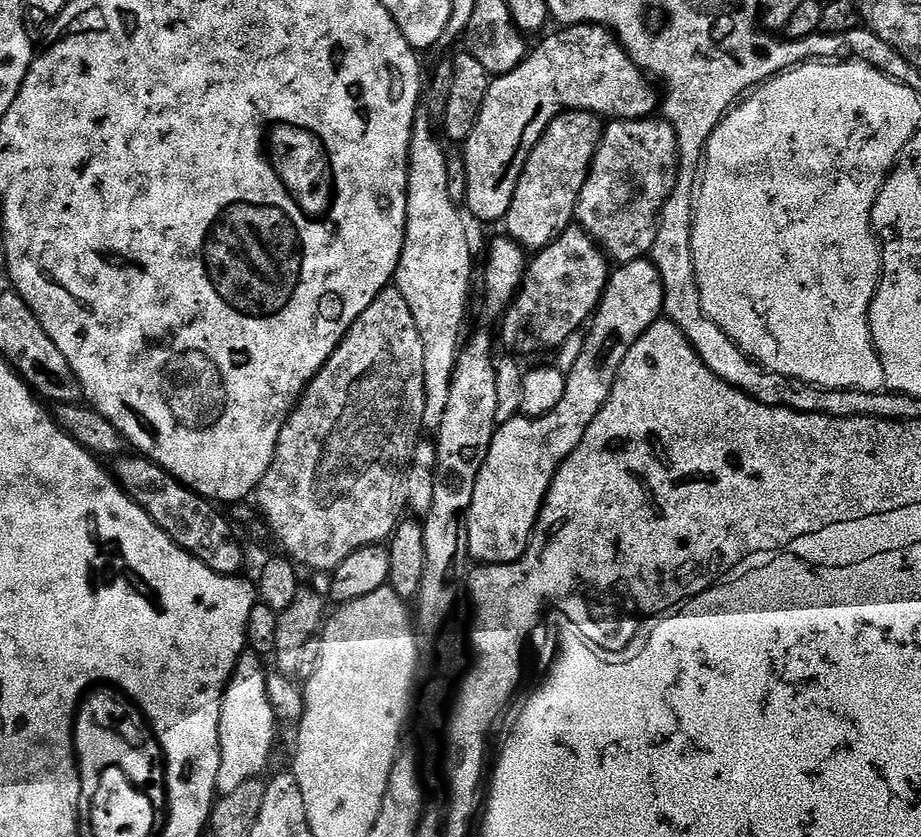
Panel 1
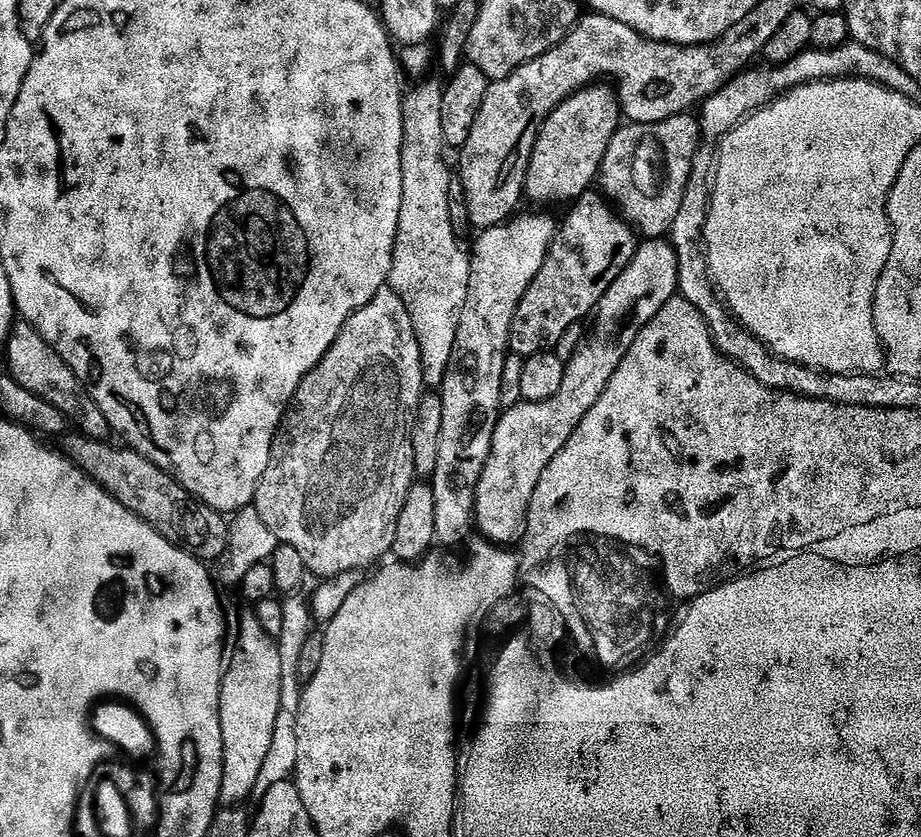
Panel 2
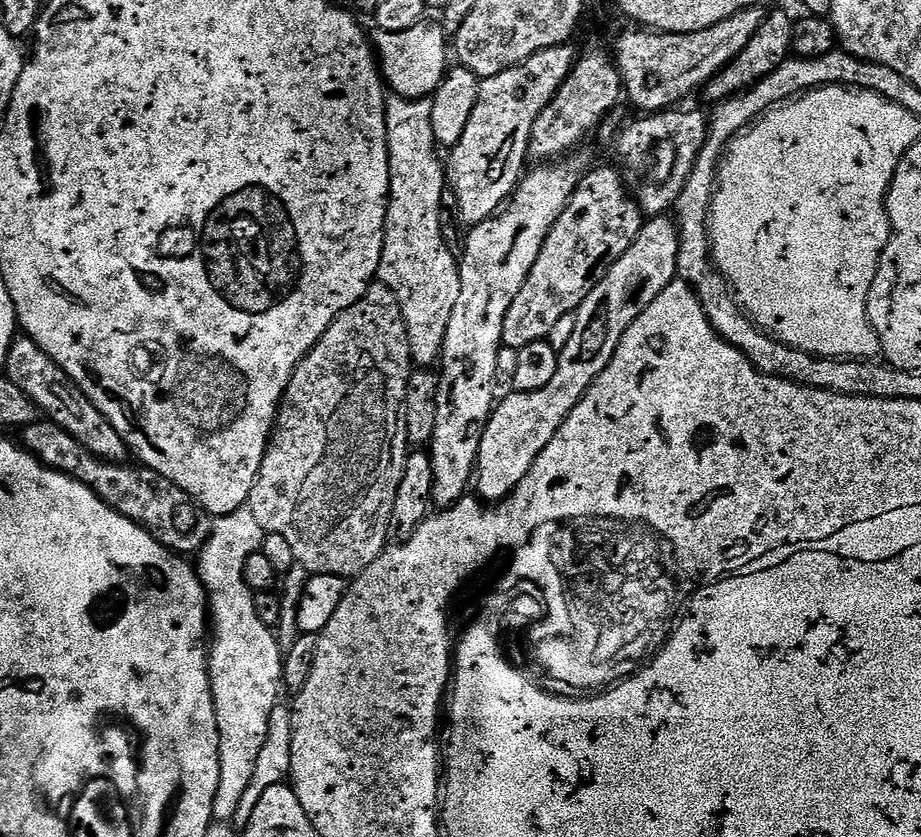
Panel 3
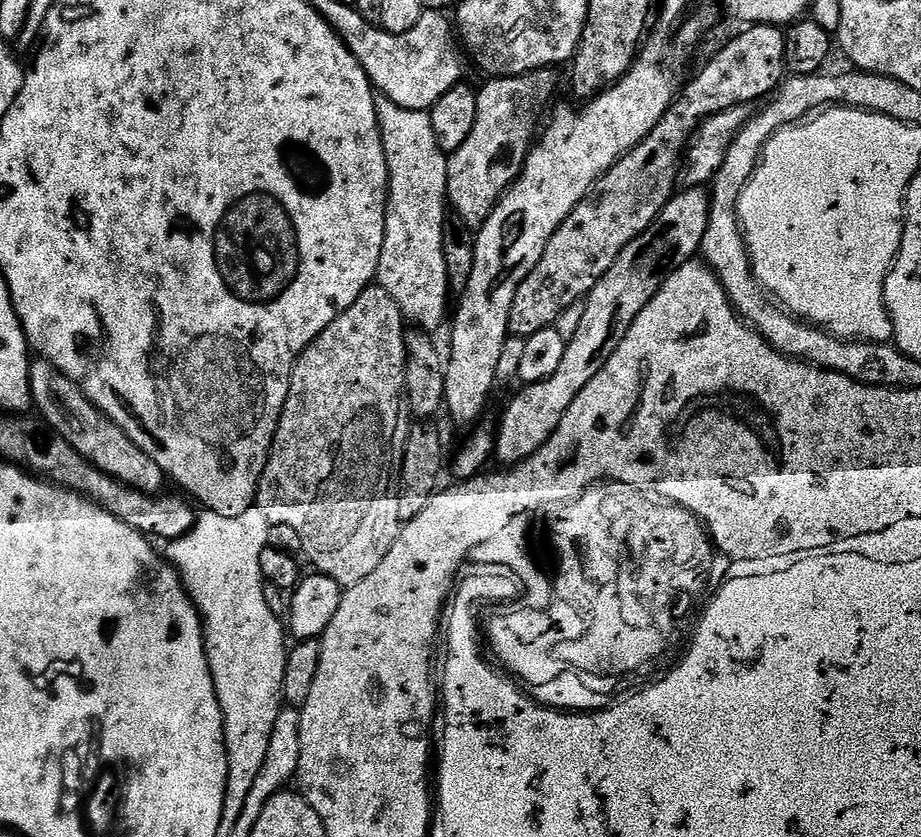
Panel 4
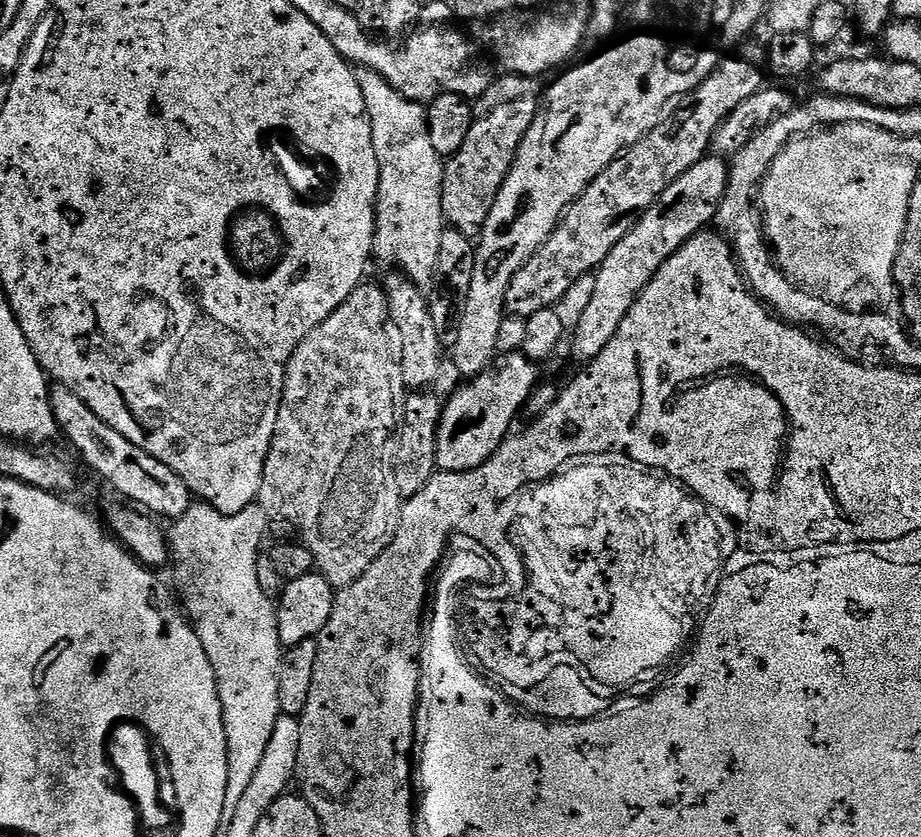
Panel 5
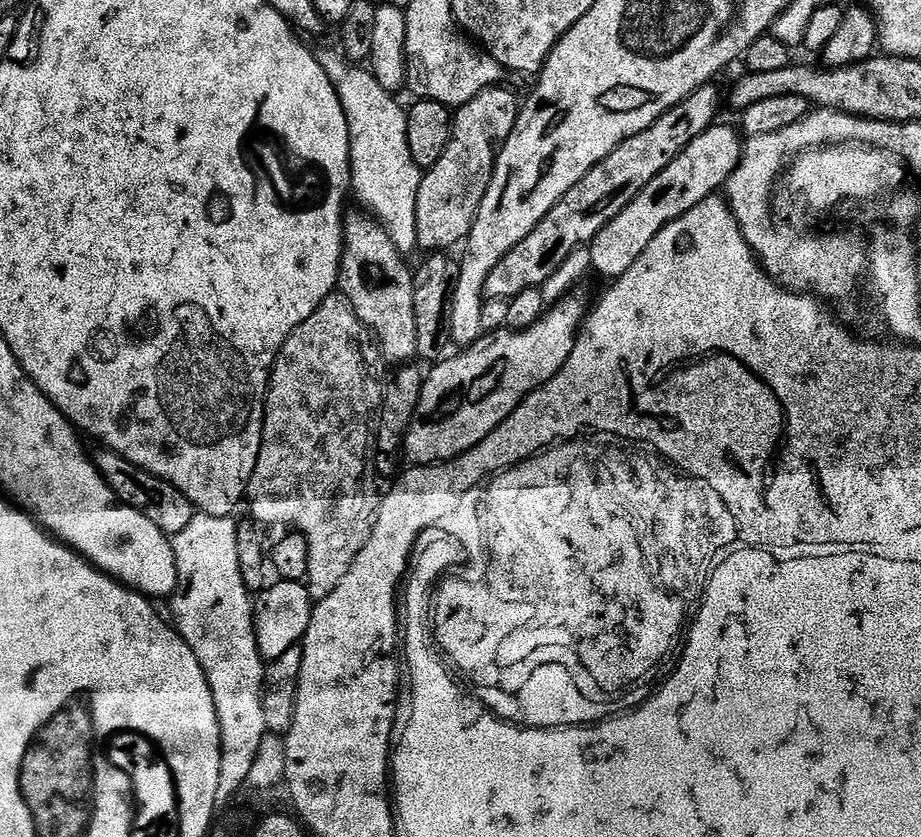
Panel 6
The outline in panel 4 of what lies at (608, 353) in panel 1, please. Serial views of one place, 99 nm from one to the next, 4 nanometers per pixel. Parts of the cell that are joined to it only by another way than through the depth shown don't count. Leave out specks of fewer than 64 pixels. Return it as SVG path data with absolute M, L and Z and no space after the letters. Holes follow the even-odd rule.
M685 187L683 190L677 191L672 200L666 202L666 206L658 214L658 218L654 218L652 225L641 236L634 238L634 242L630 242L630 246L626 246L626 250L622 250L618 262L614 262L614 266L610 266L608 273L596 283L594 290L589 292L583 301L582 322L578 322L578 330L574 330L574 334L567 337L566 354L562 354L562 362L558 366L558 371L555 374L550 374L550 378L546 378L542 382L523 385L519 389L521 392L509 402L508 409L505 410L504 417L500 420L500 429L496 428L494 432L494 456L496 460L497 458L501 460L501 465L520 464L526 458L533 456L548 441L550 434L554 434L554 430L558 430L558 422L562 422L566 410L570 410L570 402L574 402L574 398L578 398L578 394L582 394L582 390L586 390L586 382L590 382L590 378L594 378L594 374L598 374L598 370L602 370L602 366L608 361L610 354L614 354L614 350L618 350L618 342L622 342L622 338L626 338L626 330L630 330L634 318L638 318L638 314L642 314L646 302L650 302L650 298L654 298L654 294L658 294L666 277L675 268L682 266L699 253L700 243L706 234L708 225L709 203L709 193L703 187Z

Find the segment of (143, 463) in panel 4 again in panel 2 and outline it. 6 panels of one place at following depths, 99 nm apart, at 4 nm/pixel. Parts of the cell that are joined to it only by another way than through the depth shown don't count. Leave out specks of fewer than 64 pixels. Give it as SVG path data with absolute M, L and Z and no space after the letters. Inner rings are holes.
M13 323L6 351L8 351L7 375L12 376L22 386L26 386L30 394L38 394L46 398L46 402L54 402L54 406L58 406L58 410L62 410L62 414L66 414L69 421L74 422L75 427L76 424L80 427L77 429L83 435L92 440L109 439L110 429L106 422L106 414L98 410L98 402L94 402L94 398L80 383L71 366L57 354L54 346L50 346L50 342L46 342L46 338L42 338L42 334L38 334L33 324Z

